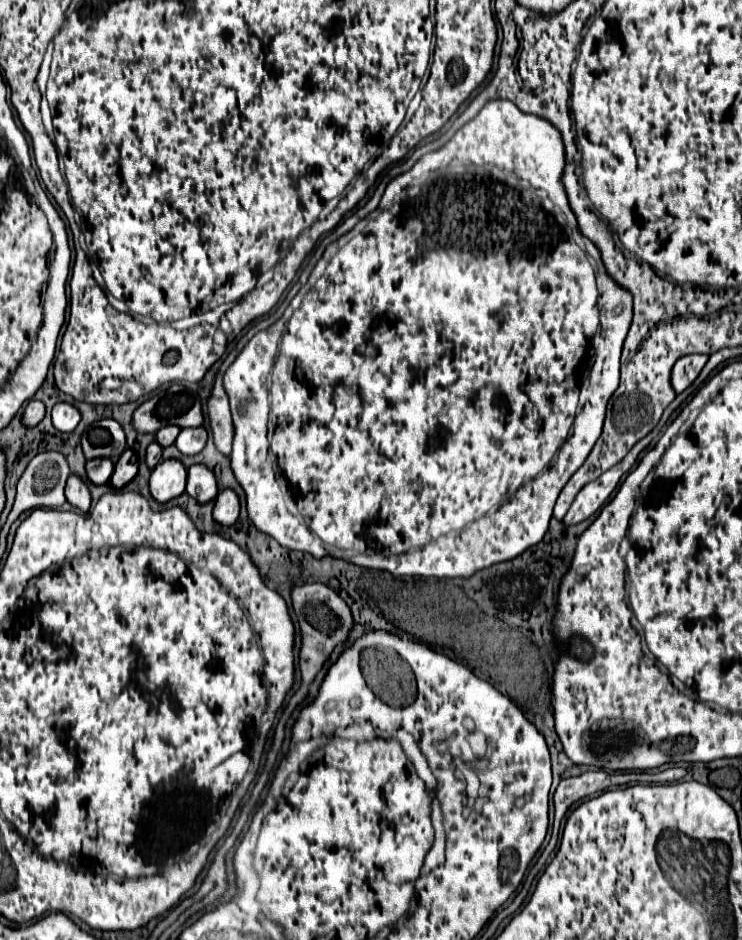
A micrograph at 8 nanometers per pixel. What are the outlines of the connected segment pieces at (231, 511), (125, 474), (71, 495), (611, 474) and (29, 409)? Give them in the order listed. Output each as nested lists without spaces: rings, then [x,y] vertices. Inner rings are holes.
[[[226,489],[226,491],[218,493],[214,513],[212,513],[216,523],[230,527],[232,523],[236,523],[238,511],[240,511],[240,501],[238,501],[238,497],[236,497],[236,493],[232,489]]]
[[[126,449],[120,455],[120,459],[116,461],[114,473],[112,473],[108,485],[114,489],[122,489],[126,483],[130,483],[136,477],[136,473],[138,473],[138,459],[132,449]]]
[[[76,475],[68,477],[66,499],[72,507],[80,509],[82,513],[88,513],[88,509],[90,509],[90,491],[88,491],[88,487],[84,485],[84,481],[80,477],[76,477]]]
[[[640,441],[640,443],[636,443],[636,445],[628,451],[628,455],[626,455],[618,465],[614,465],[612,469],[604,471],[598,479],[594,479],[594,481],[590,481],[588,485],[584,485],[584,487],[580,489],[580,493],[576,495],[574,503],[570,505],[568,513],[564,515],[562,523],[564,523],[566,527],[568,527],[568,525],[576,525],[576,523],[588,519],[590,515],[594,515],[594,513],[606,503],[606,499],[610,497],[610,493],[616,489],[620,477],[630,471],[630,467],[636,463],[638,453],[640,453],[644,447],[648,447],[648,443],[650,443],[650,441]]]
[[[30,401],[24,409],[24,415],[22,415],[22,423],[26,427],[36,427],[40,421],[44,419],[44,405],[40,401]]]

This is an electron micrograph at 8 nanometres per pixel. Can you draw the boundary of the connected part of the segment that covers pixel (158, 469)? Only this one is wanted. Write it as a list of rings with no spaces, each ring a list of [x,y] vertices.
[[[168,459],[160,461],[150,475],[150,495],[158,503],[168,503],[170,499],[184,493],[186,469],[180,461]]]

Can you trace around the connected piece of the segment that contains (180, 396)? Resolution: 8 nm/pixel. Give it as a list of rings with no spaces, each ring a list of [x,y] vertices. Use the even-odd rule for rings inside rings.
[[[180,383],[156,389],[132,413],[132,427],[138,433],[156,433],[164,425],[178,425],[180,429],[200,427],[202,421],[202,405],[196,391]]]

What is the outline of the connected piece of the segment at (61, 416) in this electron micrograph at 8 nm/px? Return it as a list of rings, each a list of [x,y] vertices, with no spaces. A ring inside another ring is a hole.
[[[56,403],[52,409],[52,423],[58,431],[70,433],[76,429],[76,425],[80,423],[80,413],[74,405],[70,403]]]

